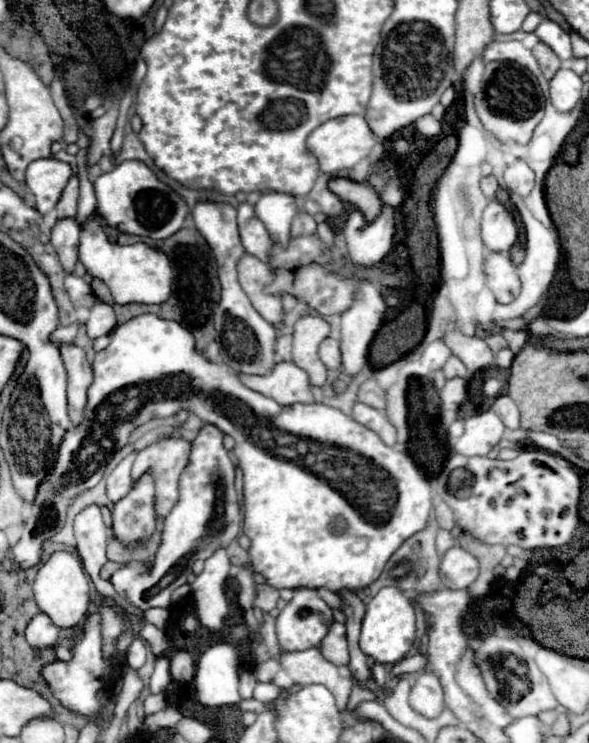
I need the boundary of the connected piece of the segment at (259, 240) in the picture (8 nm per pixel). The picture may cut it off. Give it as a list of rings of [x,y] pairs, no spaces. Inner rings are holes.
[[[240,204],[238,206],[238,228],[240,228],[240,238],[248,254],[256,254],[262,262],[268,262],[268,250],[272,246],[272,238],[264,224],[256,218],[254,206],[250,204]]]

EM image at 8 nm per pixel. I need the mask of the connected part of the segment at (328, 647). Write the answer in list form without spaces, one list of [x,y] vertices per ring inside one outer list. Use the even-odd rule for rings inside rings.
[[[332,622],[328,634],[320,642],[320,652],[332,664],[348,664],[348,644],[346,644],[346,626],[342,622]]]

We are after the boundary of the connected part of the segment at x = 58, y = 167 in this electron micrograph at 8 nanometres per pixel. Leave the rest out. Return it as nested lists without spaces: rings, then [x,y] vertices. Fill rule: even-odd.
[[[56,158],[34,160],[28,164],[26,188],[34,194],[36,210],[40,214],[46,214],[56,206],[60,198],[60,190],[64,188],[64,182],[68,182],[70,176],[72,176],[72,168]]]

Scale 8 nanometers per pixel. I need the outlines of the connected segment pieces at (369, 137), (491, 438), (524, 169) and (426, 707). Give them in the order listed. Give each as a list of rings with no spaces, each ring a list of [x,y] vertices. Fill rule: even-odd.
[[[342,116],[324,122],[318,126],[306,140],[308,152],[312,152],[320,164],[320,172],[334,174],[346,168],[354,168],[360,160],[364,160],[374,146],[374,134],[368,130],[368,124],[362,116]]]
[[[492,410],[474,414],[464,420],[464,434],[456,440],[454,450],[464,456],[486,456],[500,442],[504,424]]]
[[[520,160],[506,168],[504,180],[506,180],[508,190],[516,192],[520,196],[528,196],[530,190],[534,188],[534,172]]]
[[[422,670],[410,690],[410,706],[426,718],[436,718],[444,710],[444,694],[434,672]]]

